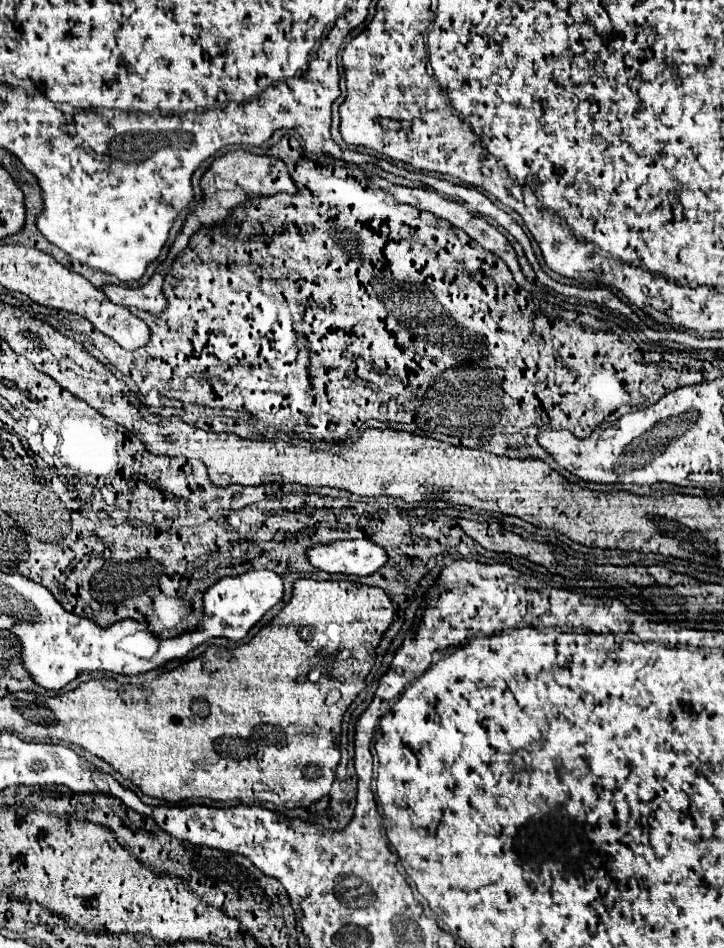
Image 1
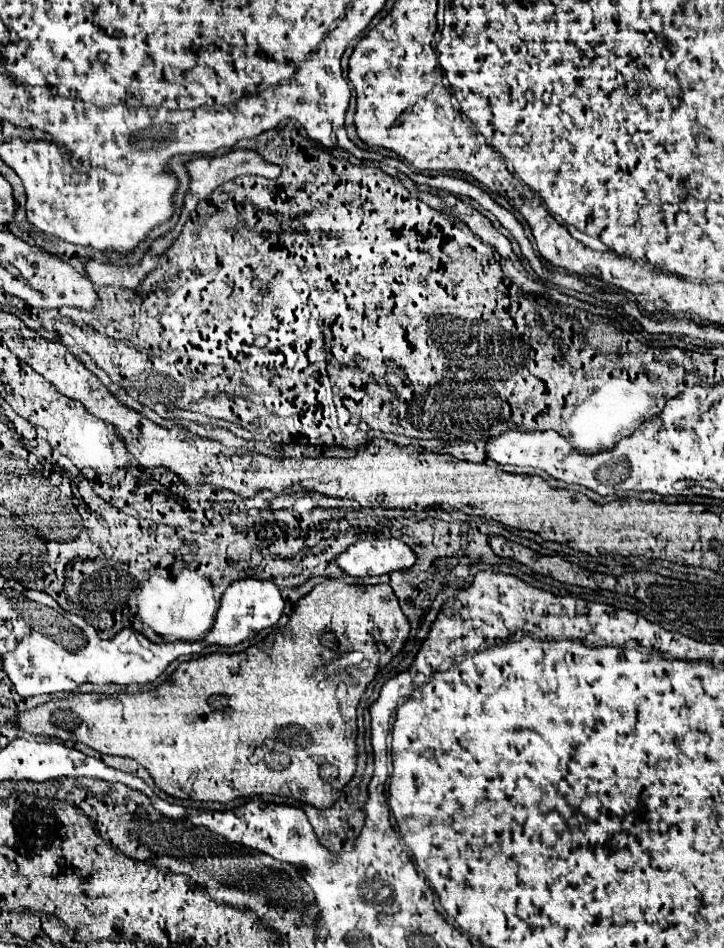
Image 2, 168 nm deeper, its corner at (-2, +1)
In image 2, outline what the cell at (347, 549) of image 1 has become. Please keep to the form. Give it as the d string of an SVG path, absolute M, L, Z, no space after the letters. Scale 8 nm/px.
M365 539L349 545L335 563L347 575L373 577L411 567L415 553L399 539Z

